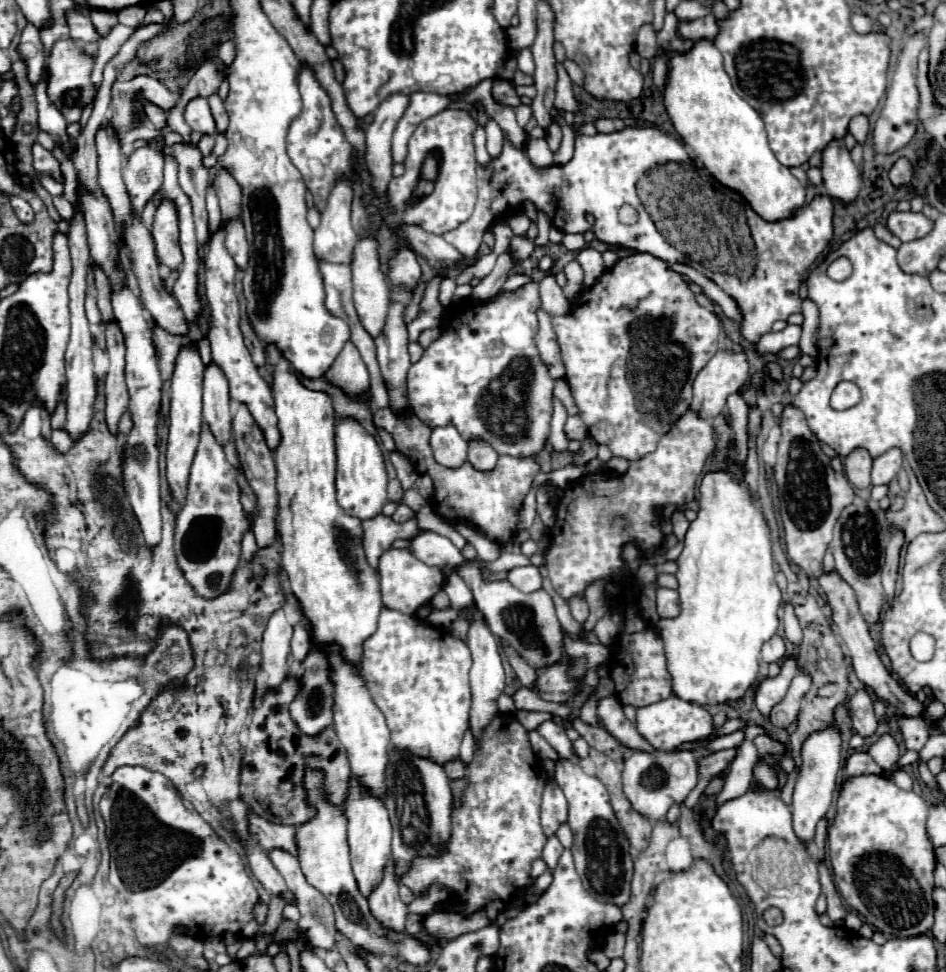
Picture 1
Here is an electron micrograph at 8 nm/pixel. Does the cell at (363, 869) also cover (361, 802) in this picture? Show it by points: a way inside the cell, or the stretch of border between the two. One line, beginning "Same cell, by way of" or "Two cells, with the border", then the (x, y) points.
Same cell, by way of (369, 838)

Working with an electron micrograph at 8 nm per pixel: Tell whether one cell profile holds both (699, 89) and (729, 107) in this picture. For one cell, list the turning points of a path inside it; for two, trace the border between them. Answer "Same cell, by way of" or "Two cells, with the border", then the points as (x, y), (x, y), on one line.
Same cell, by way of (714, 97)

